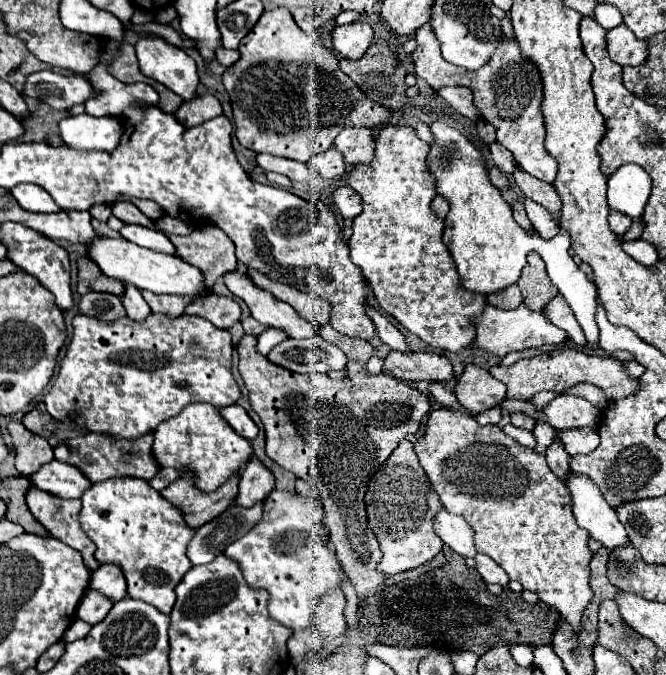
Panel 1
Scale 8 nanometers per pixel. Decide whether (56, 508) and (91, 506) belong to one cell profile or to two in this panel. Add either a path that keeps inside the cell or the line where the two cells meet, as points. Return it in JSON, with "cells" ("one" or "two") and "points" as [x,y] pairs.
{"cells":"two","points":[[81,499],[82,509],[79,521],[82,530],[86,532],[88,538],[96,545],[94,556],[100,564]]}

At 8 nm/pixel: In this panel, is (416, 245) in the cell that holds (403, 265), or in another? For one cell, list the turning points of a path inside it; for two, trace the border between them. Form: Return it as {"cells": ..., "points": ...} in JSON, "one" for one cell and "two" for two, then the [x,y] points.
{"cells":"one","points":[[413,259]]}

